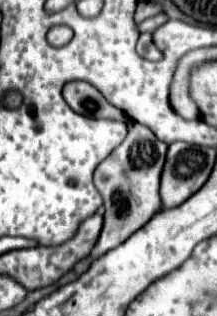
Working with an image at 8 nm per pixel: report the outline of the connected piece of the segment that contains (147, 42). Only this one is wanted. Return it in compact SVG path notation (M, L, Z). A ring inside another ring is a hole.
M142 33L140 39L138 39L138 45L136 45L136 51L140 57L144 59L150 59L150 61L160 61L162 59L162 53L156 49L156 45L152 43L152 37L150 33Z

